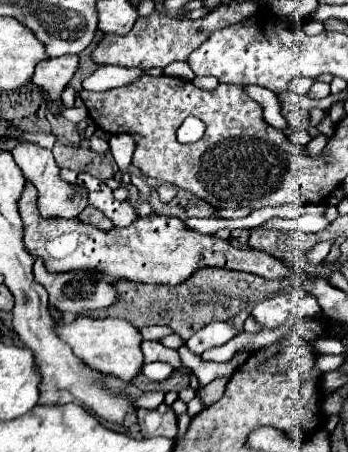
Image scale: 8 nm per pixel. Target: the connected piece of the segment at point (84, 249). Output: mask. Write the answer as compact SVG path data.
M25 185L25 195L21 195L21 207L19 207L21 219L25 223L25 247L31 255L41 257L45 261L47 271L53 271L53 273L73 271L73 269L99 269L115 279L129 279L129 281L139 281L139 283L159 283L159 285L179 285L203 267L245 271L245 273L253 273L253 275L259 275L265 279L281 279L281 277L291 275L291 271L273 255L267 255L267 253L251 249L251 247L233 245L215 235L203 235L199 231L189 229L177 217L161 217L161 215L141 217L125 229L99 231L97 227L83 225L79 219L41 219L41 215L37 215L35 205L37 205L37 191L33 191L33 187Z

